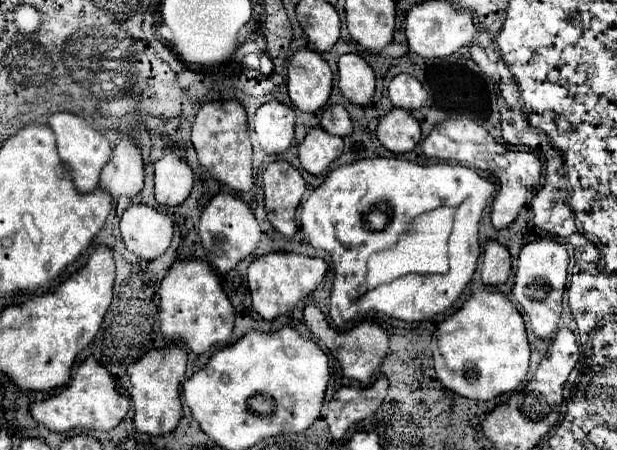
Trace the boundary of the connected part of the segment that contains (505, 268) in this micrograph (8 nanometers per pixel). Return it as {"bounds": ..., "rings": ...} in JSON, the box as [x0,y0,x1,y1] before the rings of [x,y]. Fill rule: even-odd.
{"bounds":[481,239,511,287],"rings":[[[491,239],[483,247],[483,267],[481,267],[481,279],[487,287],[499,287],[503,285],[511,275],[511,257],[507,247],[503,247],[499,241]]]}

